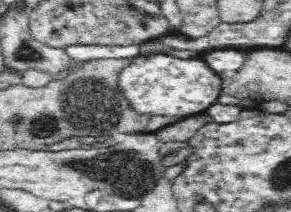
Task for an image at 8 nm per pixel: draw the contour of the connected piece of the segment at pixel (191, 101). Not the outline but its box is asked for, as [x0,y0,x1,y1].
[121,55,221,120]

